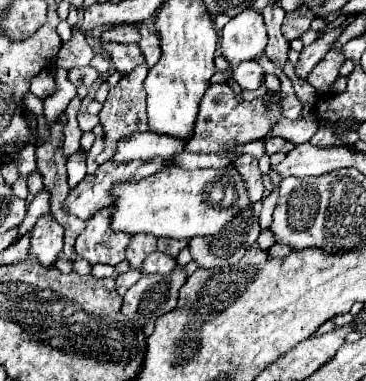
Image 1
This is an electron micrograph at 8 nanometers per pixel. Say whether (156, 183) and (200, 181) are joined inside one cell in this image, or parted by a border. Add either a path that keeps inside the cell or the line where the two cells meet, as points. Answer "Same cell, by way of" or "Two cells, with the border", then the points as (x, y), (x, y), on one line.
Same cell, by way of (180, 185)

